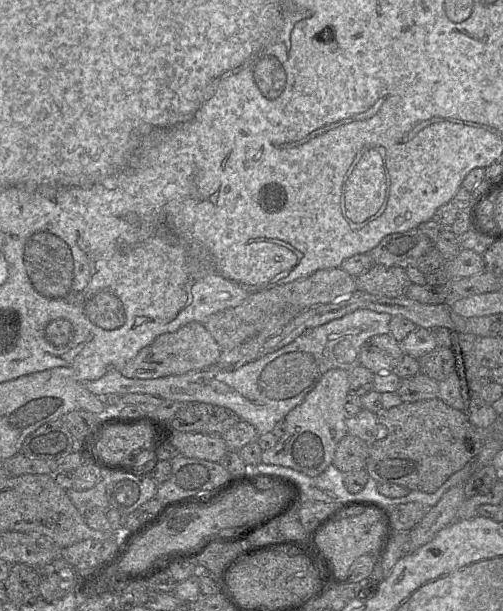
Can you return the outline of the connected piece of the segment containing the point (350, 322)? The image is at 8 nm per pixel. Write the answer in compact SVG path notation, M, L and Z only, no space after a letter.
M358 309L341 318L317 326L281 349L265 354L234 371L212 366L182 375L154 379L127 378L121 370L109 370L100 379L83 382L94 395L151 394L163 400L181 403L203 402L226 407L252 424L258 434L272 432L279 421L302 403L320 378L330 369L350 372L360 365L363 344L375 335L388 334L392 316L368 309Z

